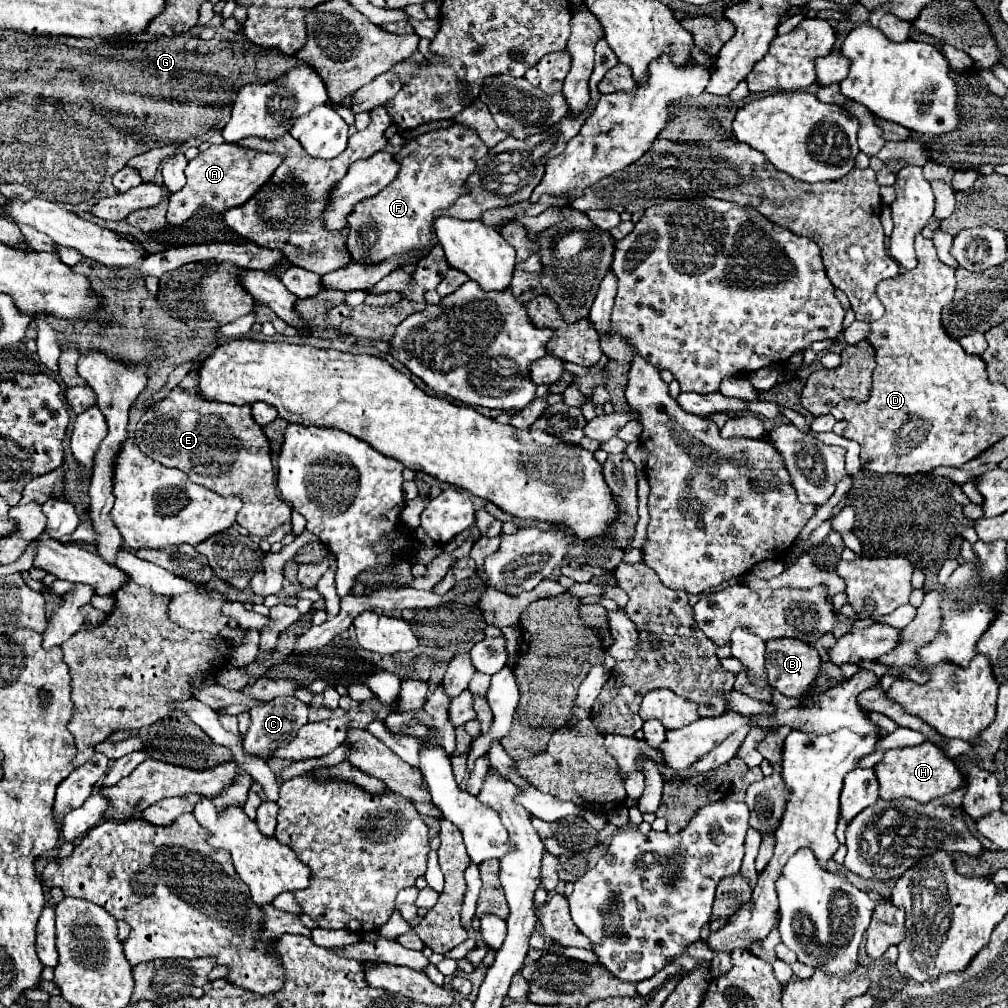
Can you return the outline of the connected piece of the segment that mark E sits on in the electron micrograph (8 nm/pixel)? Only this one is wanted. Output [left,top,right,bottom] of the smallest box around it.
[136,386,292,538]

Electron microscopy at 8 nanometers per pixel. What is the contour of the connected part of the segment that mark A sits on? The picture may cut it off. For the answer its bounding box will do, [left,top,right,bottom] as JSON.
[166,144,282,226]

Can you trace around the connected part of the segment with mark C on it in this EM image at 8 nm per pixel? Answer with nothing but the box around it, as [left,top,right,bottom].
[244,696,310,760]

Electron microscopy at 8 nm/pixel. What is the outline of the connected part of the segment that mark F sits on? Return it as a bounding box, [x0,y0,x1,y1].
[348,124,488,268]

